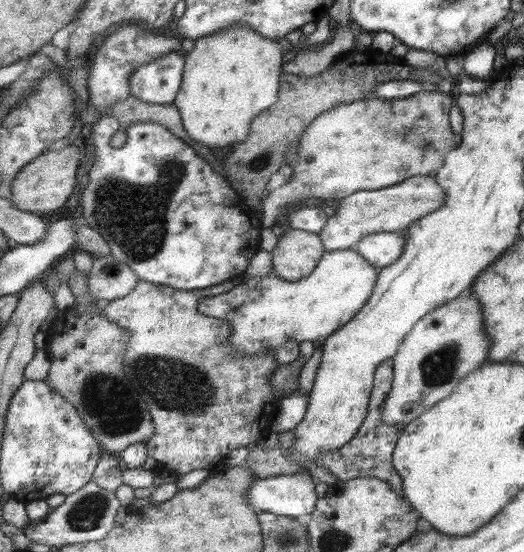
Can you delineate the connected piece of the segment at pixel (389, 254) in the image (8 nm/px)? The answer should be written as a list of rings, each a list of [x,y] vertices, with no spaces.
[[[378,232],[370,233],[358,240],[353,249],[379,271],[393,264],[394,260],[400,259],[404,247],[405,242],[401,232]]]

